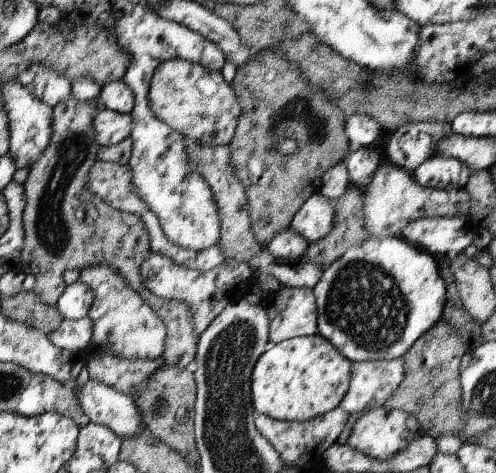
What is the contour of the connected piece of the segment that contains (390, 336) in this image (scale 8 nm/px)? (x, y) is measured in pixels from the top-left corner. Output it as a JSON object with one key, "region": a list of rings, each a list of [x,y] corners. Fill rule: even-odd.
{"region":[[[371,236],[359,245],[350,246],[338,260],[332,262],[324,270],[318,284],[313,288],[313,292],[317,298],[317,334],[334,344],[338,348],[338,352],[342,353],[342,356],[354,362],[402,359],[418,338],[425,332],[428,332],[442,318],[442,310],[444,310],[444,305],[446,304],[446,282],[440,276],[437,257],[413,244],[408,244],[408,241],[402,236],[387,236],[386,238],[380,238],[380,240]]]}

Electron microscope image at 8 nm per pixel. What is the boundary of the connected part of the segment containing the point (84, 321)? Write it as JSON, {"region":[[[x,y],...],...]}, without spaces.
{"region":[[[89,316],[78,320],[63,319],[60,326],[48,336],[58,348],[62,348],[62,350],[70,350],[70,352],[78,352],[88,346],[88,344],[92,343],[93,320]]]}

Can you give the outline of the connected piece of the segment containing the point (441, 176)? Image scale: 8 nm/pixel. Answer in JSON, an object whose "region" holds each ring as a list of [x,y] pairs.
{"region":[[[434,156],[425,160],[413,170],[413,177],[419,185],[438,190],[464,188],[470,180],[472,169],[456,158]]]}

